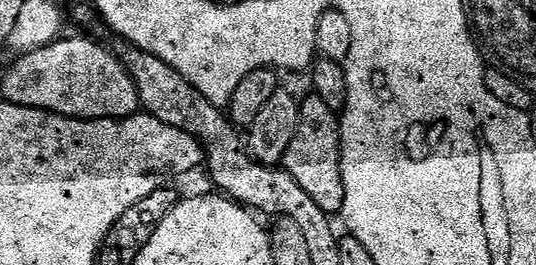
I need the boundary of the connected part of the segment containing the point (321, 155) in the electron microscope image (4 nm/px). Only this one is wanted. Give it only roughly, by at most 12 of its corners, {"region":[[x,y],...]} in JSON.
{"region":[[324,99],[300,101],[282,160],[320,211],[344,207],[342,123]]}

